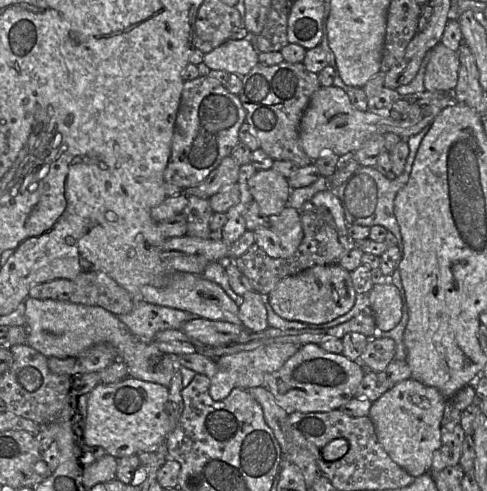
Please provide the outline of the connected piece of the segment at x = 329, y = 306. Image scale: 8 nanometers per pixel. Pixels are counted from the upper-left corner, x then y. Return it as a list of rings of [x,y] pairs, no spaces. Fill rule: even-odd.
[[[338,264],[316,265],[281,279],[267,294],[267,302],[281,318],[310,324],[323,324],[346,314],[355,303],[350,272]]]

